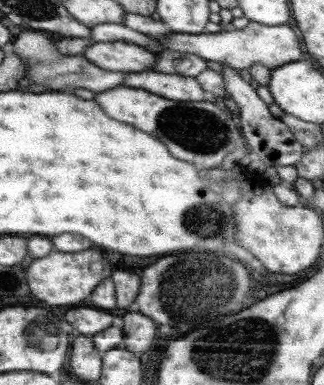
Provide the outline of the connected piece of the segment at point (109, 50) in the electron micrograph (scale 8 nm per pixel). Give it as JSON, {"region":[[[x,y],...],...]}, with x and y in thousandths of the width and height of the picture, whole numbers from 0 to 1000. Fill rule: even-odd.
{"region":[[[302,109],[272,122],[265,145],[315,182],[444,187],[475,166],[475,140],[389,109]]]}

